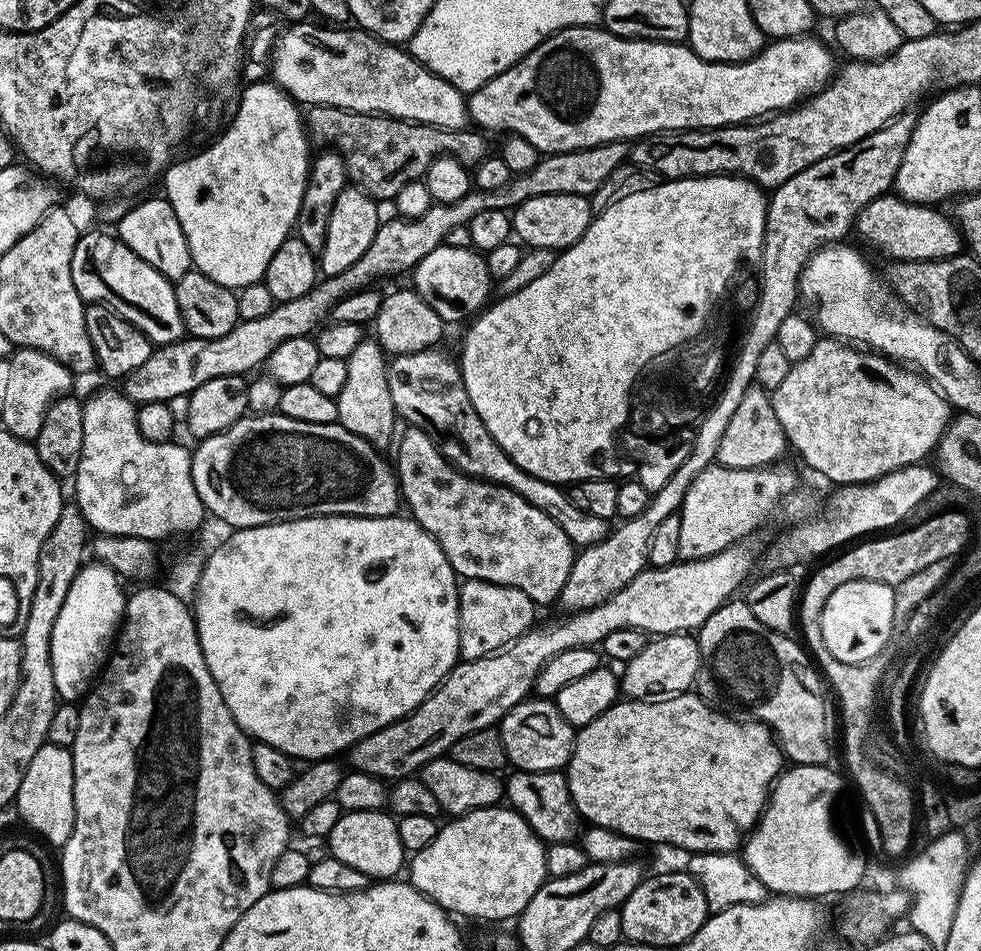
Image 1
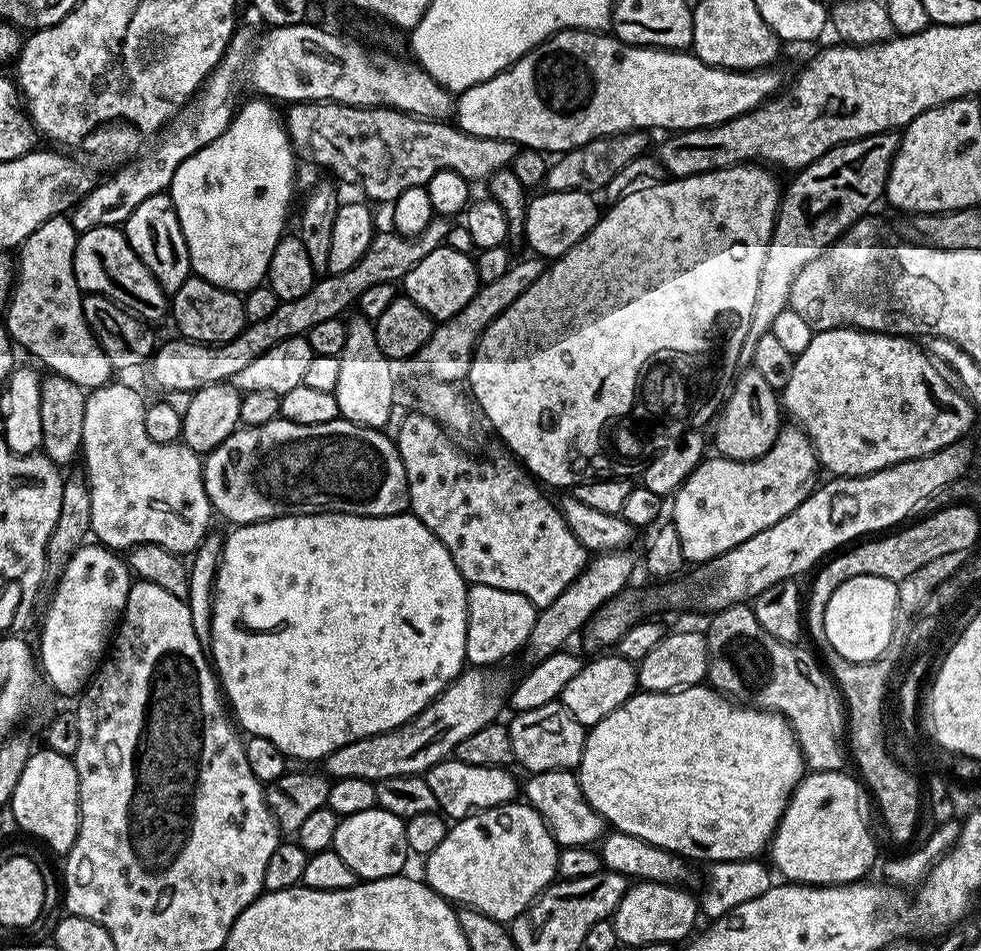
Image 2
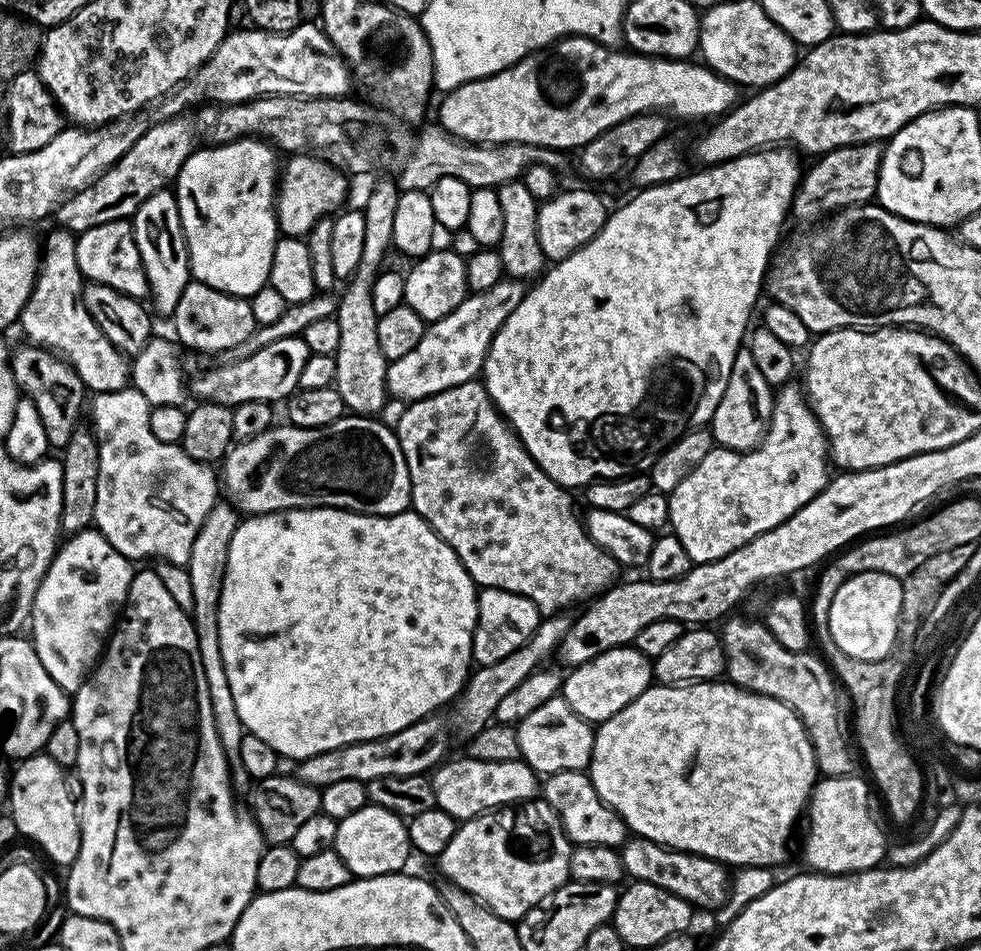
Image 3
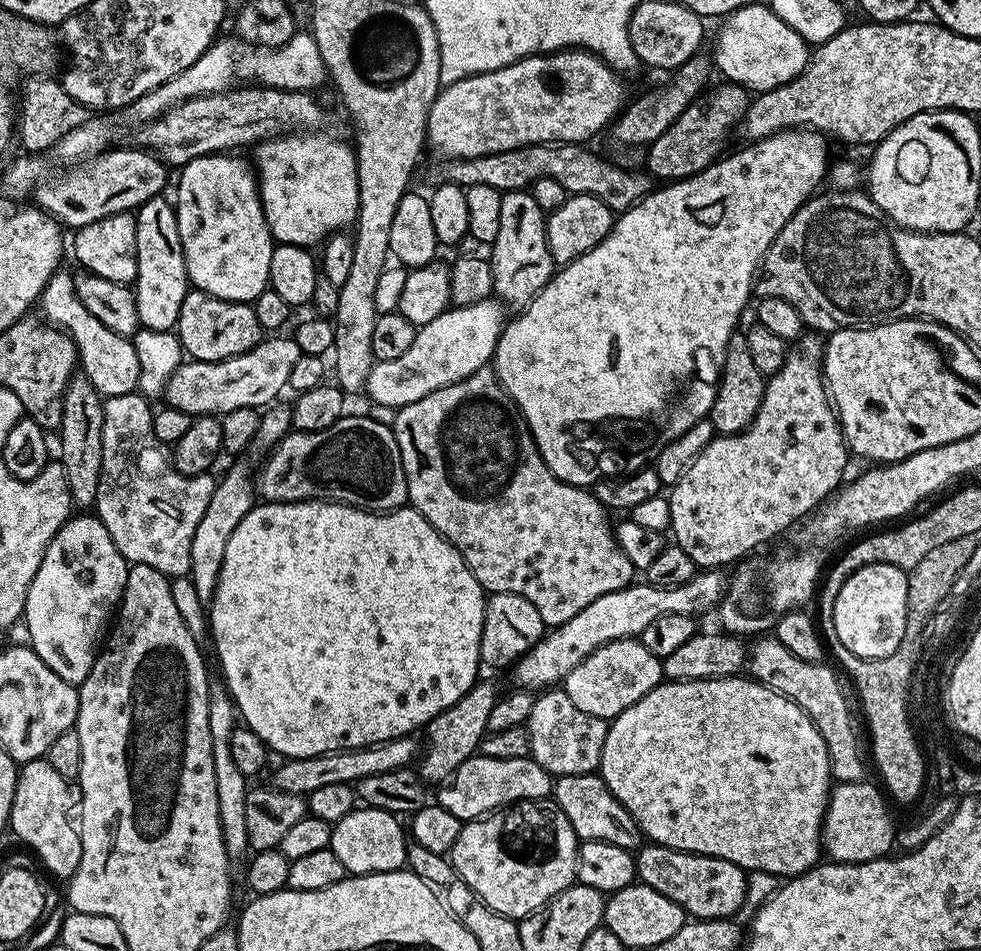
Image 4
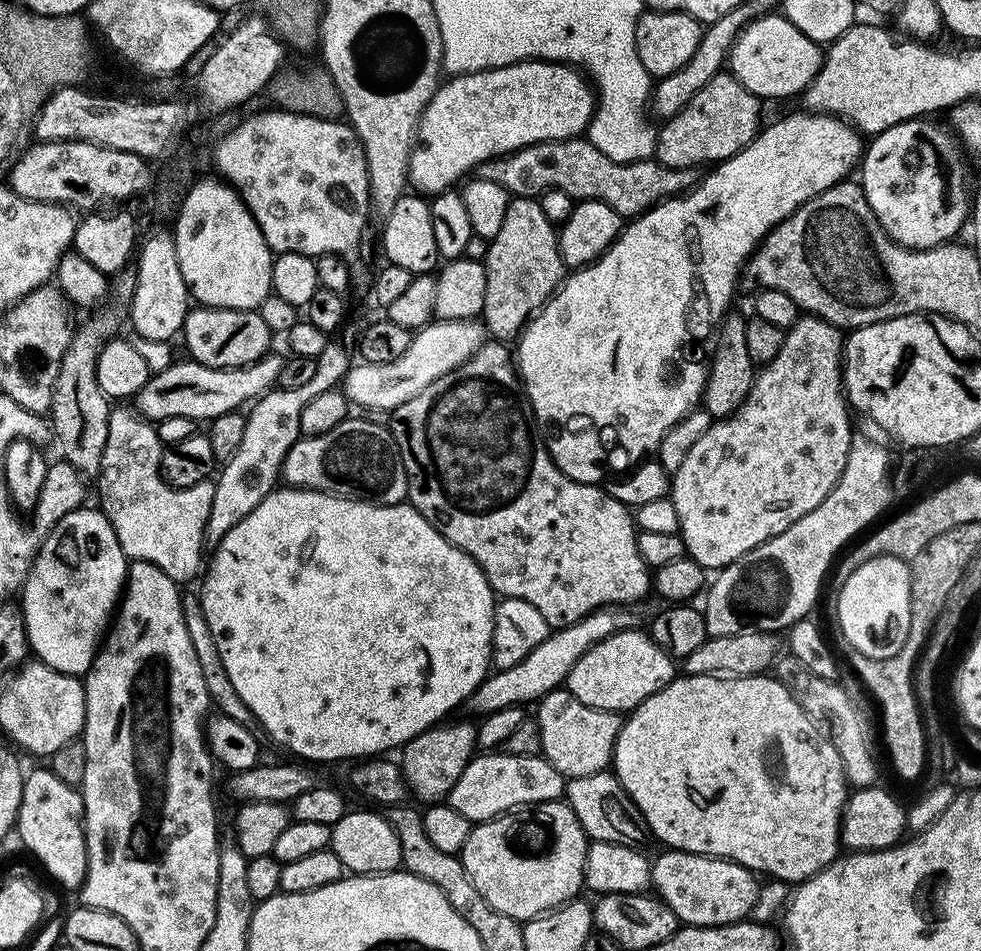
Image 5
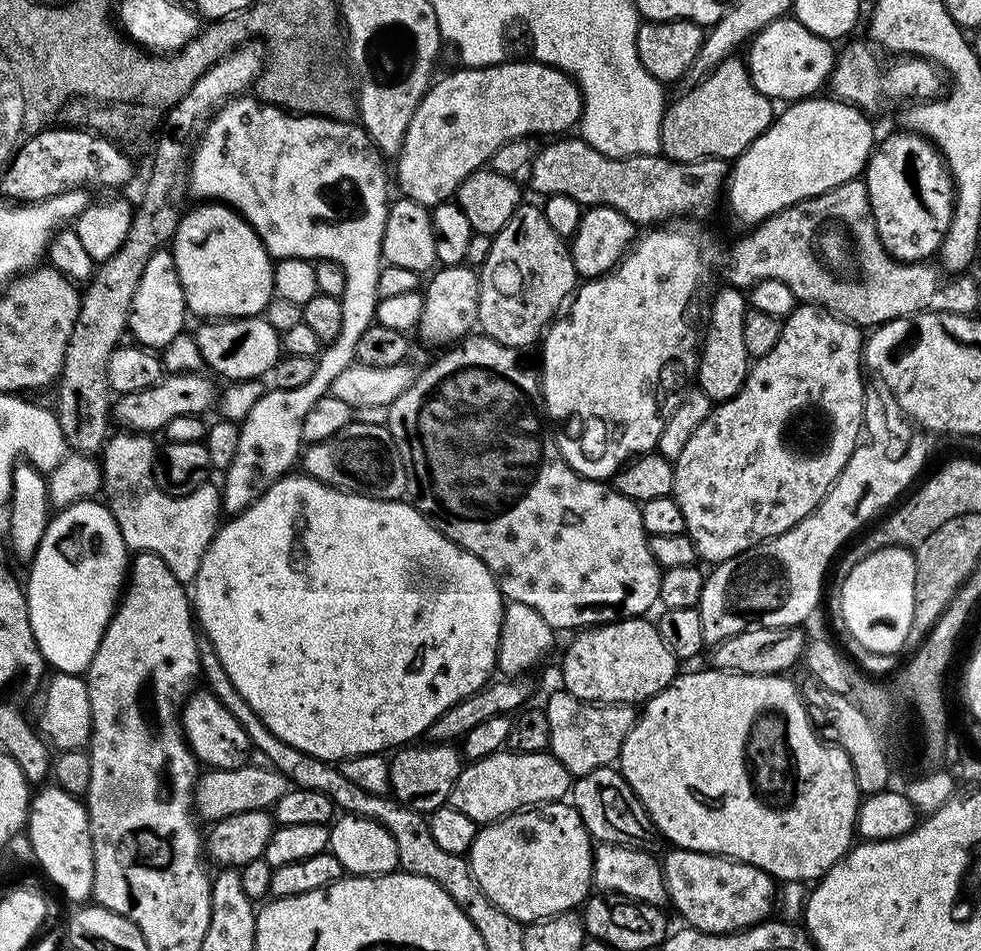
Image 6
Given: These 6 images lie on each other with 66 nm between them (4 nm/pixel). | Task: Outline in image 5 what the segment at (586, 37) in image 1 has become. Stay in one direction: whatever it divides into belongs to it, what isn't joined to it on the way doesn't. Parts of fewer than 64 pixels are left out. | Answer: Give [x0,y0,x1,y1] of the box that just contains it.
[408,60,597,194]

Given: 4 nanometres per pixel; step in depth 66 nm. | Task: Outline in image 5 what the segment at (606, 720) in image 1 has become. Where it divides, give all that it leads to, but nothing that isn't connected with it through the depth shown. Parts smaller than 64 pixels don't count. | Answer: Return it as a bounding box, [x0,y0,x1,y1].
[610,674,850,882]

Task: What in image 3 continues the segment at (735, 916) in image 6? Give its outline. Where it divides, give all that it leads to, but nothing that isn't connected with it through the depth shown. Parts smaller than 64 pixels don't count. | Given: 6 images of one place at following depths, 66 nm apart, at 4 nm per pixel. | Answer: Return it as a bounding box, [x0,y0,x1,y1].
[619,835,730,910]

